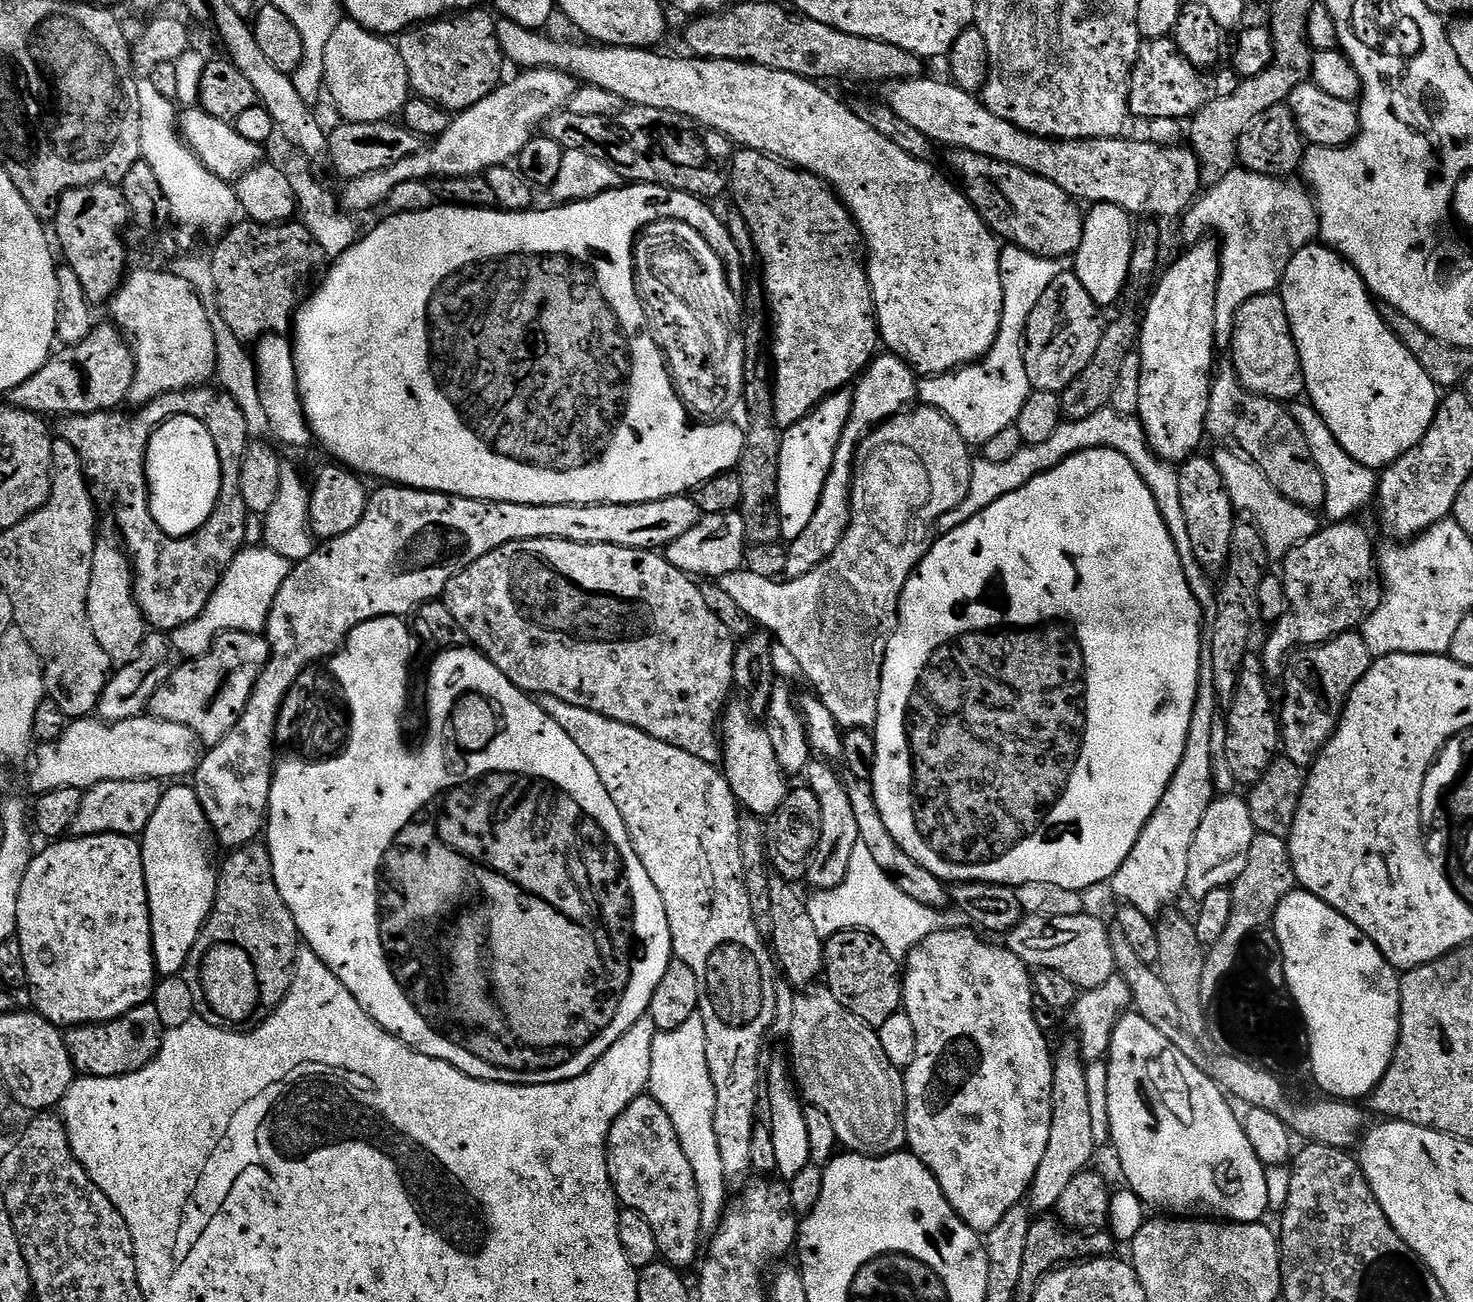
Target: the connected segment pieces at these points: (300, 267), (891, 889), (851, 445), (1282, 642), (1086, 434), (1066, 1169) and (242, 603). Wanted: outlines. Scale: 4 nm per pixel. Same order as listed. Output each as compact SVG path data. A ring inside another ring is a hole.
M245 219L244 224L240 223L233 223L221 235L225 236L217 242L216 249L210 255L210 263L216 287L215 307L220 308L219 319L230 326L241 344L248 346L261 336L284 334L293 327L302 301L309 295L314 282L319 281L326 271L326 257L324 249L311 236L303 222L256 224Z
M862 840L858 842L858 846L854 846L854 855L850 858L850 870L846 872L843 882L836 888L816 890L811 894L813 896L807 897L808 913L820 936L827 938L839 932L869 932L874 938L878 938L878 942L882 942L882 946L886 946L886 950L890 950L890 954L897 962L903 961L926 939L945 927L945 913L938 908L922 906L922 902L910 898L910 894L902 894L902 890L898 890L898 886L886 874L886 870L878 866L870 854L869 847Z
M880 354L868 365L862 379L852 392L852 413L846 422L844 433L840 435L832 472L826 478L818 510L814 510L810 526L806 526L806 530L802 530L802 534L798 534L798 538L787 545L788 561L784 571L787 579L796 580L802 574L810 574L822 561L830 558L834 550L838 550L852 520L852 474L856 467L861 440L867 438L869 432L883 424L885 420L890 420L894 416L899 416L901 412L911 409L917 400L918 376L904 360L891 354Z
M1332 522L1321 527L1314 538L1288 552L1282 567L1288 613L1281 618L1262 651L1265 673L1272 678L1283 677L1290 657L1297 650L1325 644L1336 636L1359 629L1369 607L1372 583L1378 580L1374 552L1372 556L1372 536L1356 522Z
M1110 406L1090 414L1090 418L1061 422L1054 438L1041 444L1025 446L1015 458L1010 458L1010 462L990 462L983 458L973 459L970 490L966 494L966 498L961 504L954 506L954 510L942 514L942 518L936 523L935 531L943 534L970 522L970 518L974 518L974 514L986 510L986 506L998 502L998 498L1006 498L1006 494L1014 494L1014 490L1022 490L1022 486L1026 486L1038 474L1058 466L1063 460L1074 454L1095 448L1109 448L1122 454L1130 462L1130 466L1134 466L1134 470L1138 470L1138 478L1142 478L1142 482L1146 482L1150 494L1154 494L1156 505L1162 514L1162 522L1166 522L1166 530L1170 530L1170 538L1178 550L1182 570L1191 573L1196 564L1196 555L1194 554L1194 542L1190 542L1190 530L1186 530L1186 514L1182 511L1182 493L1178 486L1180 473L1177 465L1170 464L1156 455L1156 451L1146 438L1146 430L1136 416L1123 416Z
M1079 1047L1058 1048L1052 1065L1050 1142L1046 1142L1046 1154L1042 1154L1042 1162L1038 1162L1038 1174L1034 1174L1030 1189L1030 1207L1033 1213L1051 1213L1058 1198L1062 1198L1067 1184L1091 1165L1088 1163L1096 1152L1098 1136L1090 1118L1090 1092L1091 1086L1086 1080L1086 1061Z
M249 513L246 520L245 546L230 562L224 571L223 578L212 591L210 602L194 622L176 628L170 635L172 644L180 651L181 657L195 658L204 656L216 643L216 638L224 632L255 632L263 633L268 626L270 608L274 606L274 598L278 598L278 590L282 590L282 582L291 574L293 561L287 560L281 554L265 546L263 543L264 519L261 513ZM257 544L258 548L251 548Z

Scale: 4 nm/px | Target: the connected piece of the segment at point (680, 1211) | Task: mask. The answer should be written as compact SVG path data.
M651 1094L634 1098L634 1102L630 1102L612 1123L608 1135L608 1173L621 1205L629 1212L642 1214L642 1218L650 1222L663 1263L685 1270L695 1262L696 1255L698 1260L702 1252L702 1206L698 1198L698 1182L694 1182L694 1170L690 1170L690 1161L686 1154L682 1154L670 1114L658 1106Z

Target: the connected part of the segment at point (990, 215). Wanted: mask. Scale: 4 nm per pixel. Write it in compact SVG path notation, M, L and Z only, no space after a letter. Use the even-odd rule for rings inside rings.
M958 148L949 156L952 157L949 158L948 164L956 171L955 179L966 189L968 201L976 207L980 217L985 220L1001 241L1026 250L1030 254L1038 254L1042 258L1051 260L1075 257L1082 242L1085 213L1082 211L1081 205L1066 194L1066 190L1058 190L1058 186L1054 186L1054 182L1050 182L1030 170L1019 168L1010 162L998 162L994 158L986 158L986 154L974 154L970 150Z

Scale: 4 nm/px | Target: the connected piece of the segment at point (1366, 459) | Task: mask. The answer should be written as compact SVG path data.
M1320 242L1307 244L1290 258L1278 294L1286 306L1294 342L1298 346L1307 399L1318 410L1322 422L1330 426L1330 434L1334 434L1342 450L1362 466L1383 470L1418 446L1434 422L1438 389L1430 374L1418 366L1418 358L1406 350L1404 343L1380 317L1377 301L1356 267L1338 255L1334 248Z

